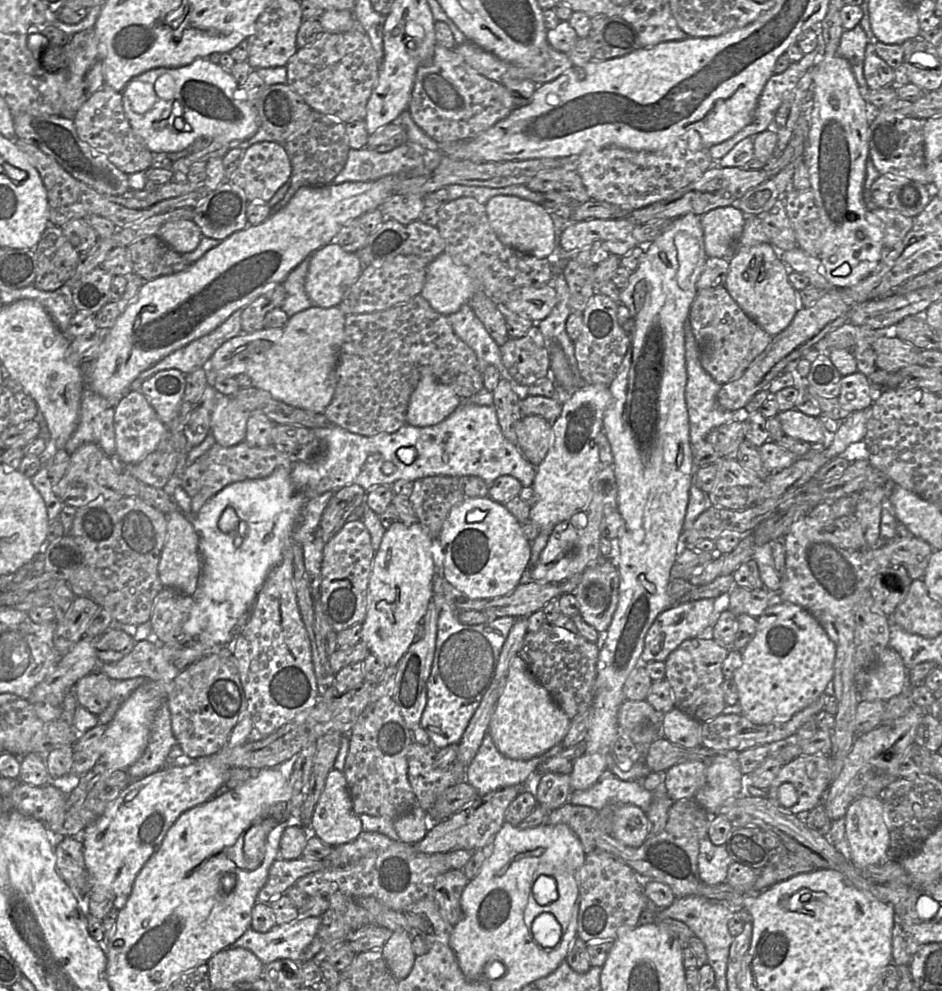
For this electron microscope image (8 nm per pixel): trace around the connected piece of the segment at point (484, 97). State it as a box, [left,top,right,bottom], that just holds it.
[407,44,523,143]

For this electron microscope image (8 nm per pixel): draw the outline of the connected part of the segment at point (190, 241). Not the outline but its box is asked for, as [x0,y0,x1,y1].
[157,220,203,254]

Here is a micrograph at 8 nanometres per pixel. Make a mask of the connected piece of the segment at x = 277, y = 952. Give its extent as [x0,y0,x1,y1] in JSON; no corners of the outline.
[232,916,321,966]

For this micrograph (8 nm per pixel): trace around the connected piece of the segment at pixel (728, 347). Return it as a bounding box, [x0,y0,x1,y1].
[689,285,772,385]

